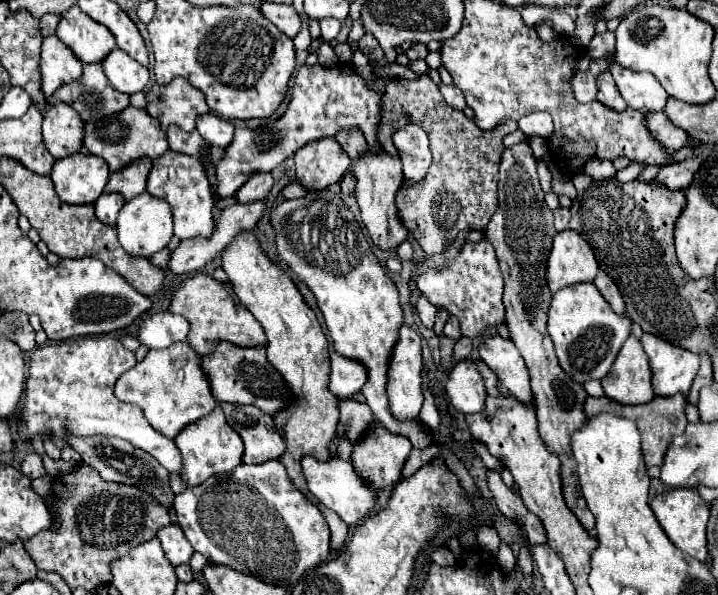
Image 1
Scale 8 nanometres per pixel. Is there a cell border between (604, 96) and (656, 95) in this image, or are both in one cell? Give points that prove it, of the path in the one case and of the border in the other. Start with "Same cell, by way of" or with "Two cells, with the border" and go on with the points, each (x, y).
Two cells, with the border (609, 72), (611, 72), (628, 106)

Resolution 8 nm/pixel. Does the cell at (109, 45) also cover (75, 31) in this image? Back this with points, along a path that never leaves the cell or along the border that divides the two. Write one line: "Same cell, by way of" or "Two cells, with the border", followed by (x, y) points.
Same cell, by way of (76, 38)

